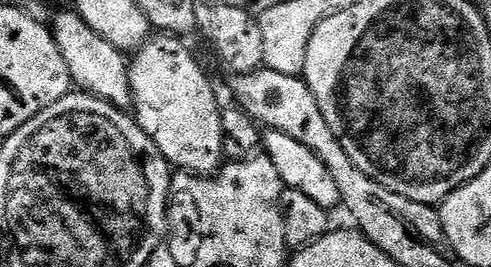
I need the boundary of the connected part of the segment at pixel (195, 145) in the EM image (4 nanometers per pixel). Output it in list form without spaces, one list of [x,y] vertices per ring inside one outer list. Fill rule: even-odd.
[[[152,36],[131,55],[128,75],[132,85],[134,117],[146,136],[158,144],[158,152],[162,152],[169,166],[180,172],[211,176],[226,161],[226,139],[220,119],[222,106],[216,103],[216,90],[204,75],[199,60],[180,42],[183,41],[176,36]]]

